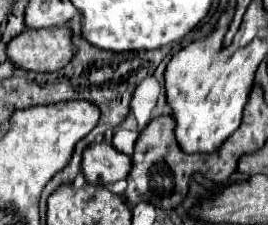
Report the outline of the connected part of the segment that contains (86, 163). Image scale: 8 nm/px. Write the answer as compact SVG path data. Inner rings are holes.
M92 143L82 153L82 173L88 183L112 185L130 173L130 155L118 151L112 143Z

